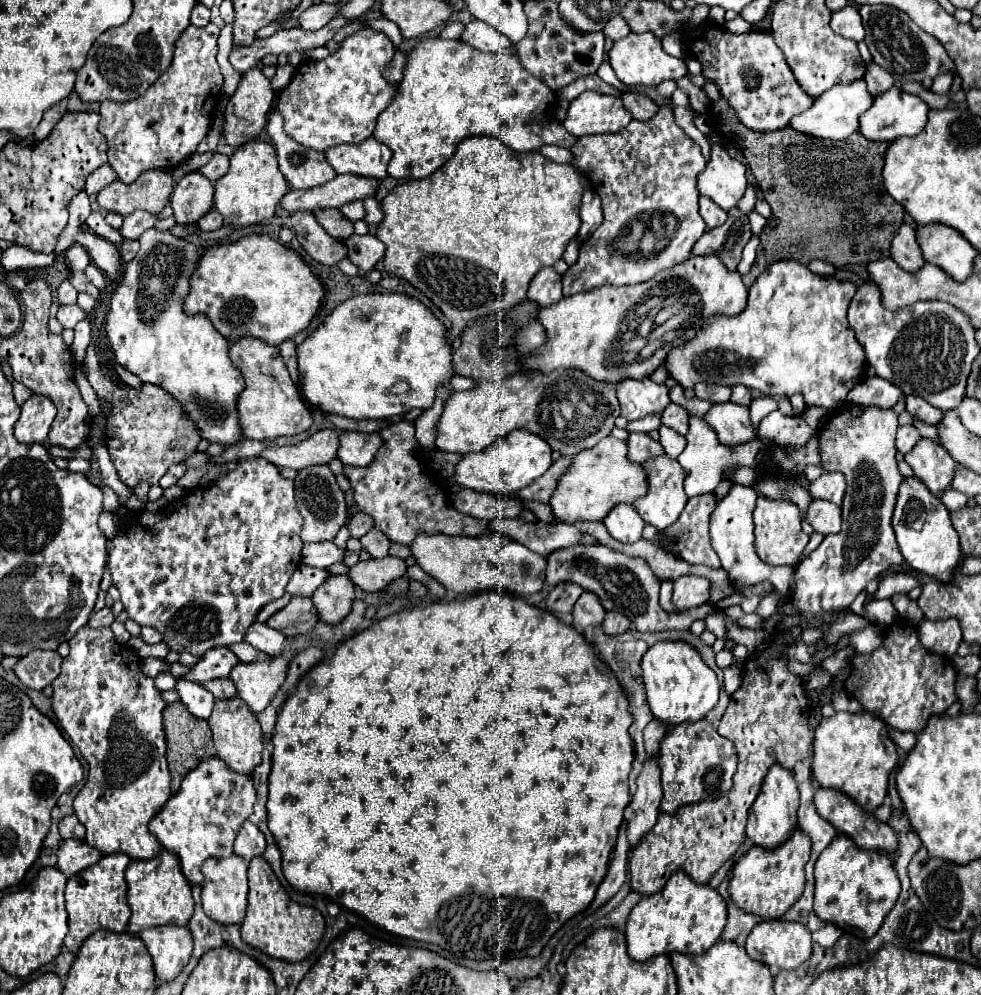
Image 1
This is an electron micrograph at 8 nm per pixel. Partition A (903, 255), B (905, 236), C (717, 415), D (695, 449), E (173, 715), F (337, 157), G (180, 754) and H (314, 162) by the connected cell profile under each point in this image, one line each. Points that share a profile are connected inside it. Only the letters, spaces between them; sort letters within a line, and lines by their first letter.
A B
C
D
E G
F
H

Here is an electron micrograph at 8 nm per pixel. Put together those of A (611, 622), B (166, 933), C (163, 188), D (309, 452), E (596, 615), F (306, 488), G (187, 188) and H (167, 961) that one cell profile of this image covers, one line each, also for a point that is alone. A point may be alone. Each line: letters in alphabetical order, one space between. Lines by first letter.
A
B H
C
D
E
F
G

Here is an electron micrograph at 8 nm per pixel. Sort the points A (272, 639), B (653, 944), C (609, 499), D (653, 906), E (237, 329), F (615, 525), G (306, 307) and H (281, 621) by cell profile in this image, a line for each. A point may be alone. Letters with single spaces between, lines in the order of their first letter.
A
B D
C
E G
F
H

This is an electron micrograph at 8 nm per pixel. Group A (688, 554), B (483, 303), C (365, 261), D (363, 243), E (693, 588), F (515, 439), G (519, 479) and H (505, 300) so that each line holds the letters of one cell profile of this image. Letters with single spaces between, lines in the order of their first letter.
A
B H
C D
E
F G

